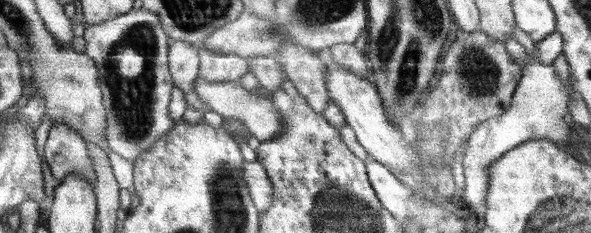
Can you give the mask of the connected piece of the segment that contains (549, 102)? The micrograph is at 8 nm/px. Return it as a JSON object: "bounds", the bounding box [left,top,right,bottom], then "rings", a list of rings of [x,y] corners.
{"bounds":[462,28,574,217],"rings":[[[514,28],[510,38],[523,46],[526,54],[524,65],[521,65],[521,76],[517,86],[512,92],[509,106],[503,114],[485,119],[480,122],[467,139],[467,148],[463,155],[462,166],[464,174],[464,188],[462,200],[478,217],[482,217],[485,206],[485,195],[488,187],[488,166],[497,160],[501,154],[515,148],[528,140],[545,138],[557,146],[566,143],[574,132],[572,122],[563,121],[563,116],[568,114],[567,101],[574,92],[567,81],[557,79],[551,65],[539,62],[536,46],[519,28]]]}

